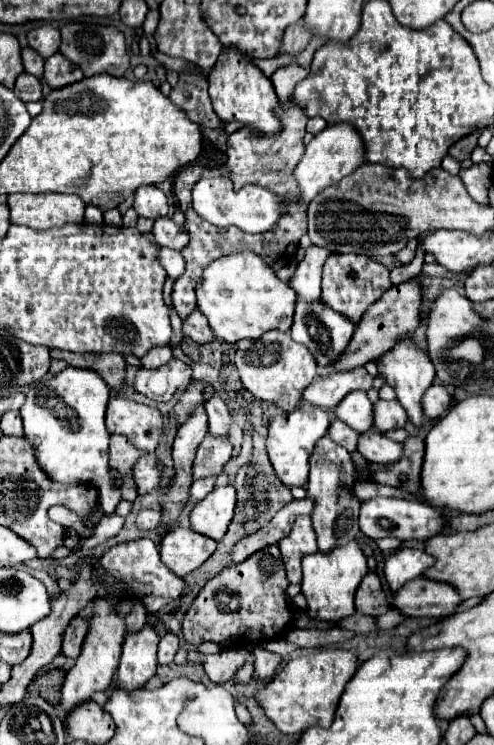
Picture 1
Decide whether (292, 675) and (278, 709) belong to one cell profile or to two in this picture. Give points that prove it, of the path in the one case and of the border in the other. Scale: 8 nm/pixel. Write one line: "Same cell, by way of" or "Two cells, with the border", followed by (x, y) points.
Same cell, by way of (294, 688)

